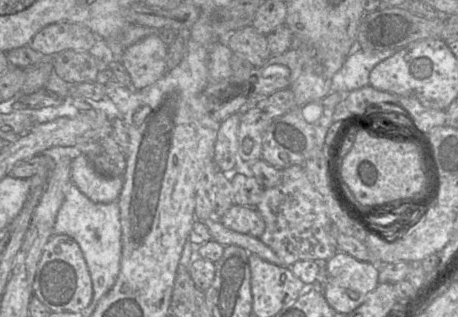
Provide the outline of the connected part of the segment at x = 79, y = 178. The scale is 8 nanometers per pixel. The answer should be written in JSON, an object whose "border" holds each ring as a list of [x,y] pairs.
{"border":[[[83,154],[72,160],[71,180],[84,195],[97,203],[117,201],[124,185],[123,176],[105,177]]]}

